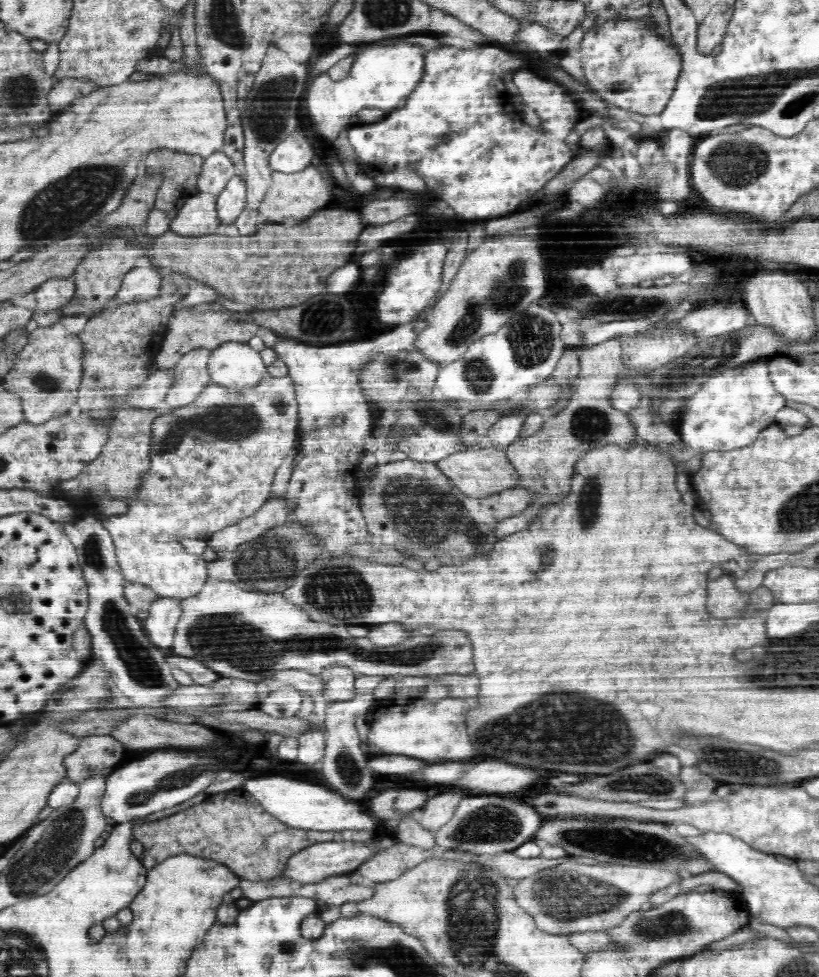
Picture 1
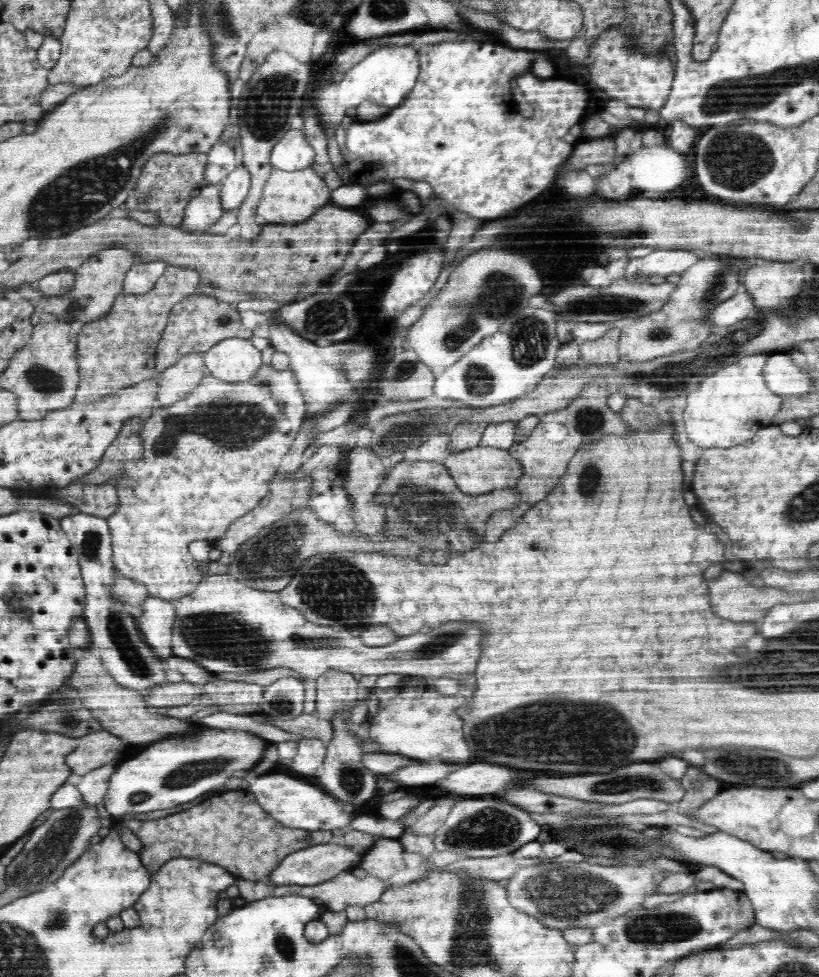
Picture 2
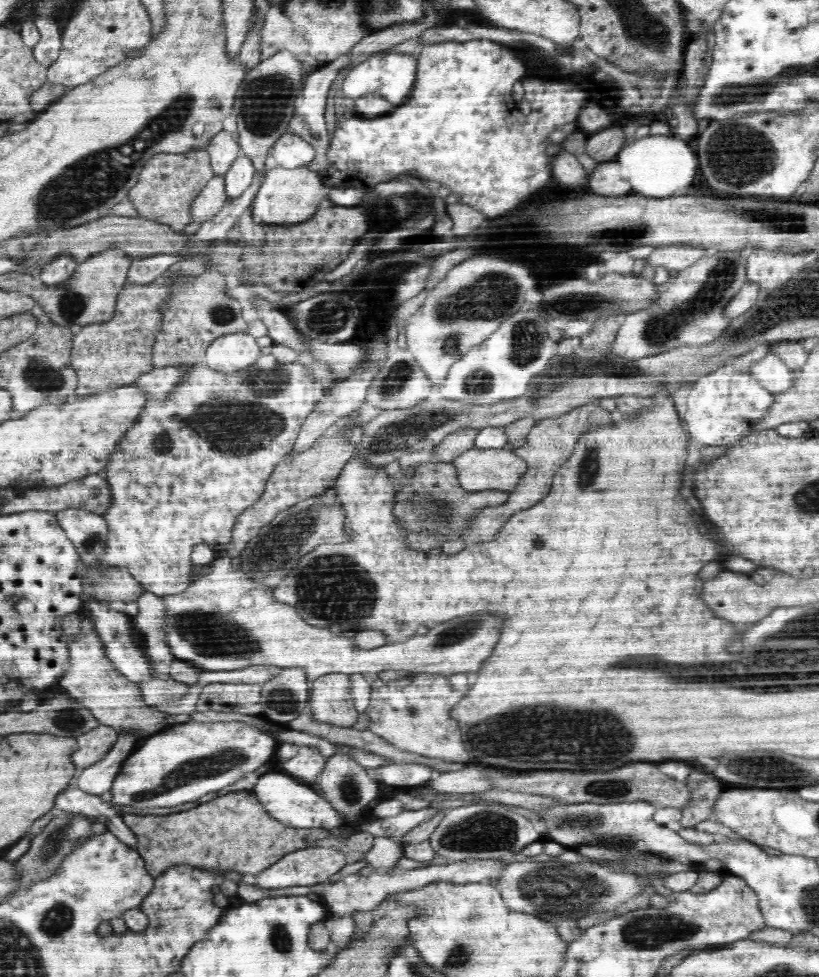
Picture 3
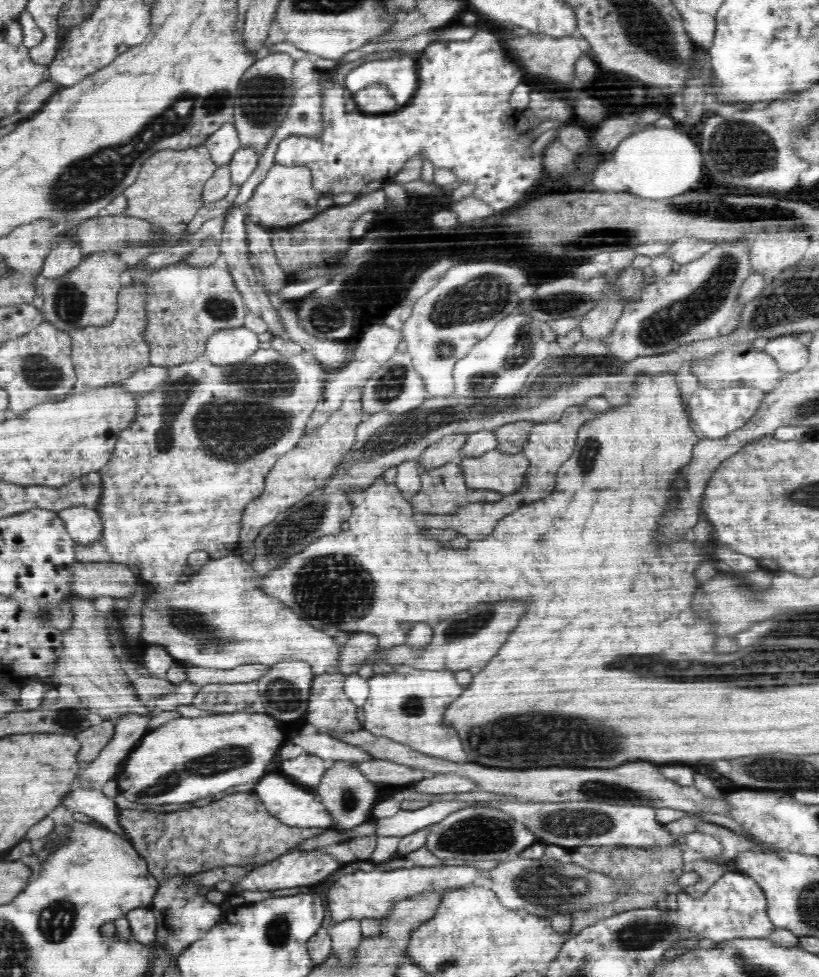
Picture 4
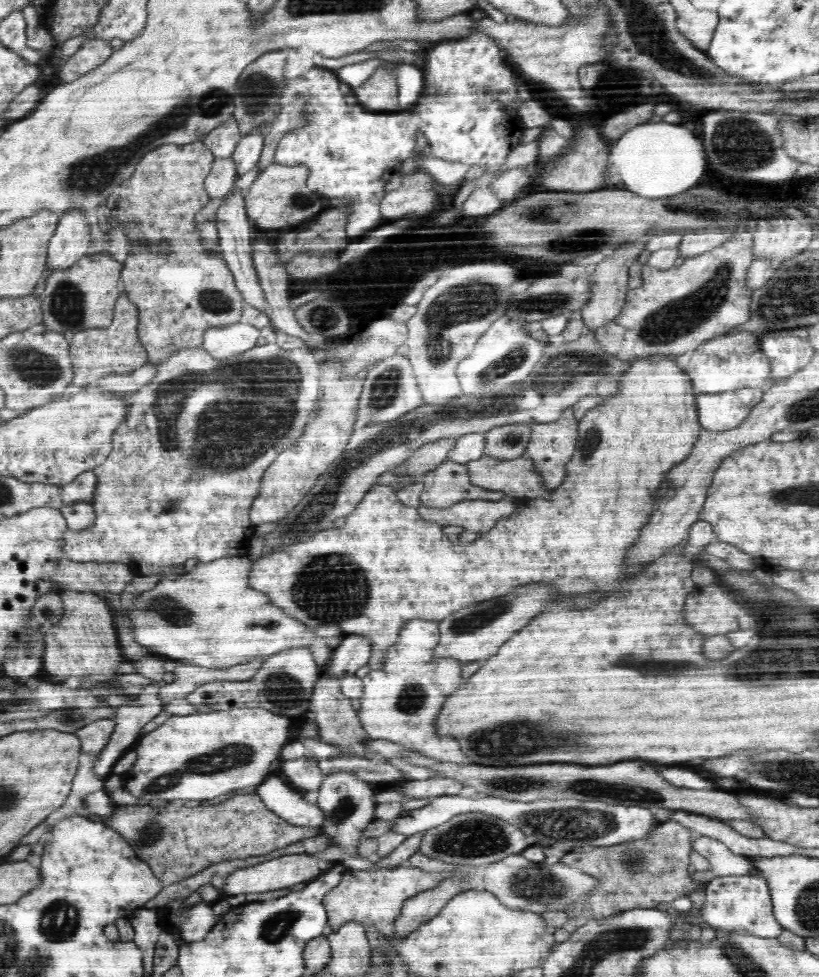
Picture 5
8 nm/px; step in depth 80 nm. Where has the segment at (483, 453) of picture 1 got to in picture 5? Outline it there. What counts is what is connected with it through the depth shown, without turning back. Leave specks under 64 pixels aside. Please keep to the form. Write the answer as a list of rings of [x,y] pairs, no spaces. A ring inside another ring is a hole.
[[[483,455],[478,460],[471,460],[468,469],[474,485],[497,489],[516,499],[528,497],[540,500],[554,492],[554,489],[546,487],[542,473],[536,471],[533,460],[526,456],[500,460]]]

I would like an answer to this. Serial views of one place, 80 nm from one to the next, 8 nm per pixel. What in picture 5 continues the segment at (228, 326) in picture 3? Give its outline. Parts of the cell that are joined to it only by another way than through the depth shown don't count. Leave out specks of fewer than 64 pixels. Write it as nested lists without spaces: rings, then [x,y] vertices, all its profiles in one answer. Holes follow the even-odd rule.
[[[196,141],[184,146],[160,146],[158,150],[144,153],[142,160],[135,165],[134,174],[122,181],[120,198],[124,202],[120,204],[115,216],[120,218],[126,226],[124,232],[136,240],[148,240],[148,242],[160,242],[168,240],[172,252],[166,258],[160,258],[162,254],[148,252],[148,250],[136,250],[130,254],[123,263],[121,278],[124,278],[128,300],[138,311],[138,336],[140,343],[146,349],[149,362],[156,359],[165,359],[171,351],[178,348],[187,348],[196,345],[203,348],[204,332],[212,326],[226,326],[241,320],[243,316],[244,298],[238,290],[232,272],[225,260],[218,258],[218,254],[212,254],[208,260],[206,248],[200,246],[200,236],[194,226],[194,214],[200,208],[206,206],[211,199],[205,191],[206,176],[210,174],[210,168],[215,157],[203,141]]]

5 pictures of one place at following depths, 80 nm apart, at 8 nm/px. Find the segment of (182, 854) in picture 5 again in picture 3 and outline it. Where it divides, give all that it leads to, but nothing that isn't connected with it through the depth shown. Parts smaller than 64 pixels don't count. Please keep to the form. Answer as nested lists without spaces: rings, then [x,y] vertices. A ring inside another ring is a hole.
[[[232,792],[188,812],[170,816],[125,813],[122,817],[126,826],[134,833],[136,850],[144,860],[146,870],[154,878],[164,874],[172,866],[190,866],[206,871],[216,868],[234,870],[240,874],[254,874],[262,872],[262,868],[270,868],[270,864],[276,864],[288,852],[311,847],[334,848],[346,856],[347,864],[353,864],[366,858],[377,839],[377,836],[366,831],[356,831],[347,837],[330,838],[330,830],[325,828],[292,828],[280,824],[278,820],[268,816],[262,804],[258,806],[258,798],[252,792]]]

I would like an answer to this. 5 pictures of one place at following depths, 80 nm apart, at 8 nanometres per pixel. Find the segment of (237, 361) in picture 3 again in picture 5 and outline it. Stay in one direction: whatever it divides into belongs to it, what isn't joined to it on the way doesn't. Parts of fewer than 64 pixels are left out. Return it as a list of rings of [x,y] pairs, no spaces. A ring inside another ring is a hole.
[[[242,320],[226,326],[212,326],[204,332],[203,348],[218,358],[238,356],[256,346],[260,330]]]

